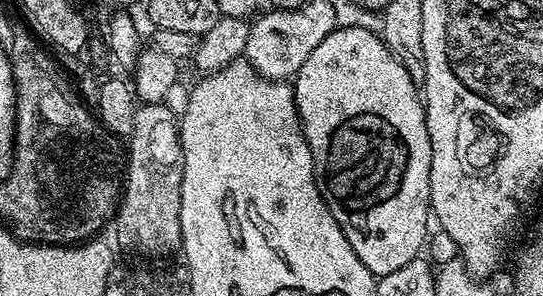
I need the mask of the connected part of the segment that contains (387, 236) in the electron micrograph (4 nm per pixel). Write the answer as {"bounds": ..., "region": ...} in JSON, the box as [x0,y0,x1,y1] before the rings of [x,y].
{"bounds":[293,26,431,276],"region":[[[340,26],[336,28],[332,34],[325,36],[325,40],[321,40],[321,44],[317,44],[317,48],[313,48],[313,53],[309,55],[309,60],[305,60],[305,64],[301,64],[298,74],[296,74],[293,79],[293,89],[295,92],[295,103],[299,109],[299,122],[303,125],[303,135],[309,144],[309,152],[313,152],[315,179],[319,185],[319,191],[325,200],[325,204],[329,208],[329,212],[333,212],[337,224],[341,224],[341,232],[345,232],[345,240],[349,240],[349,248],[353,248],[353,252],[357,252],[357,260],[361,260],[361,264],[365,264],[365,268],[369,268],[369,272],[376,276],[382,276],[389,272],[397,272],[397,268],[405,268],[405,264],[409,264],[414,258],[420,257],[421,251],[428,241],[429,229],[427,230],[427,218],[429,222],[429,215],[431,214],[431,137],[427,131],[427,112],[425,103],[421,97],[420,87],[409,76],[407,69],[391,55],[390,48],[383,43],[382,37],[380,37],[376,31],[367,30],[365,27],[361,26]]]}

